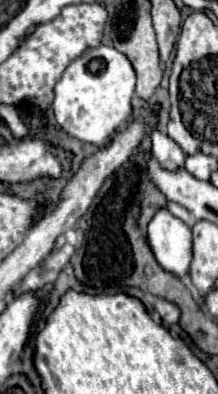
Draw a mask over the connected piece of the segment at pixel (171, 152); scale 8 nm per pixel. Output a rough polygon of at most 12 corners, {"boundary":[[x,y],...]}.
{"boundary":[[152,132],[152,156],[164,170],[184,168],[186,154],[166,134]]}

